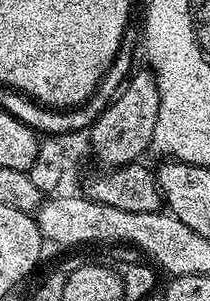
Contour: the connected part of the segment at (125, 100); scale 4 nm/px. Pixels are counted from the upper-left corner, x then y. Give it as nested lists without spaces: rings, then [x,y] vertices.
[[[148,70],[138,72],[129,75],[118,95],[93,122],[90,129],[92,152],[96,155],[97,162],[104,164],[100,166],[108,170],[120,168],[124,164],[137,163],[143,157],[140,155],[152,148],[154,122],[158,122],[160,96],[156,93],[155,75]]]

